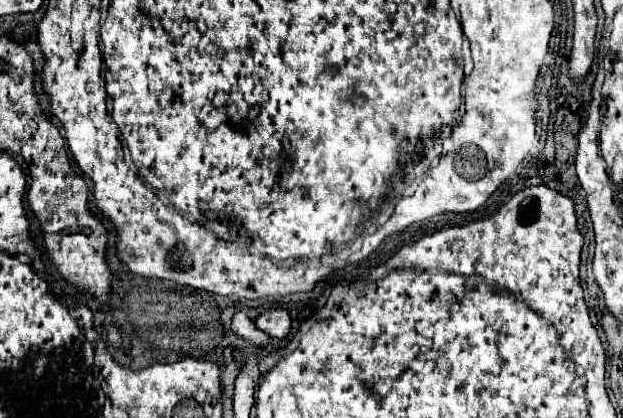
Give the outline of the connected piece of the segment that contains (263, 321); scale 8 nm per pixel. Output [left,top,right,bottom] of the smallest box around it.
[256,309,290,339]

